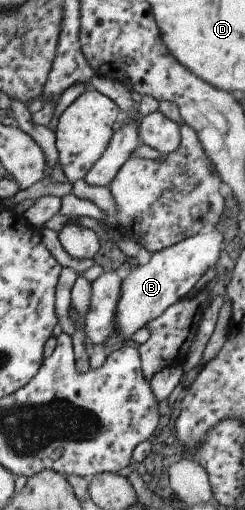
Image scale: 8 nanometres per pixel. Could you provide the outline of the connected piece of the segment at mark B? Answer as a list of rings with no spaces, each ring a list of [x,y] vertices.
[[[213,229],[207,233],[188,236],[170,247],[153,253],[145,265],[131,262],[129,273],[121,281],[121,295],[113,319],[117,329],[115,337],[130,339],[137,329],[145,328],[151,319],[159,317],[167,307],[185,298],[201,279],[201,275],[218,265],[219,252],[223,251],[221,243],[223,244],[221,233]]]

